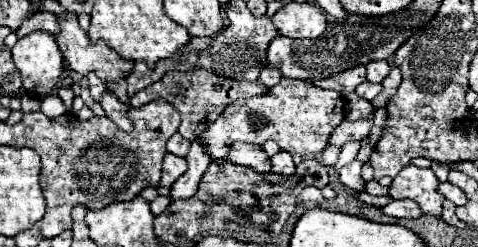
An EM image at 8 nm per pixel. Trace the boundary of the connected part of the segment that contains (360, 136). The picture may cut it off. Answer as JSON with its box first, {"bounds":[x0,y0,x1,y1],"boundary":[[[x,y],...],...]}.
{"bounds":[330,114,374,146],"boundary":[[[374,114],[366,116],[364,120],[354,120],[354,122],[344,120],[344,122],[340,122],[340,126],[336,128],[336,132],[332,132],[330,142],[342,146],[342,144],[348,142],[348,140],[364,140],[364,138],[370,134],[372,122],[374,122]]]}

